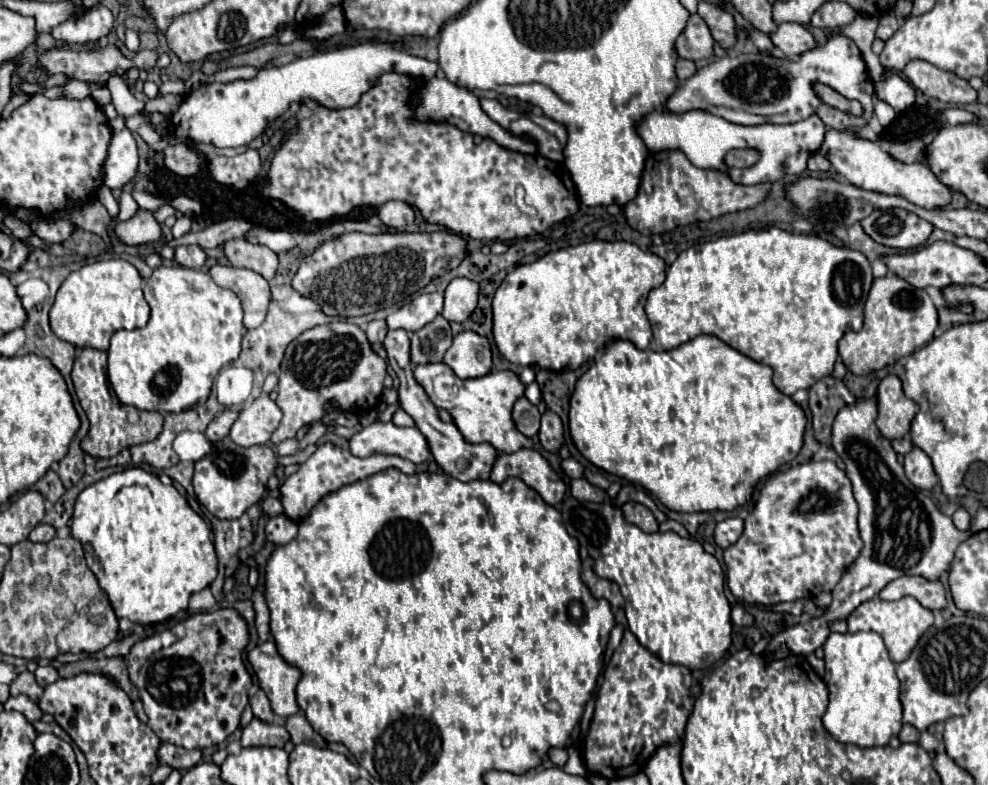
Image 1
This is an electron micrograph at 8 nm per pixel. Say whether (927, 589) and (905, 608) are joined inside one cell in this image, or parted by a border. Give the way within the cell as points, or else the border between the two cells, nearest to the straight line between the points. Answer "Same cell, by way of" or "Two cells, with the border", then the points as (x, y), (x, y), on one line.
Two cells, with the border (878, 596), (881, 600), (886, 601), (895, 601), (905, 596), (912, 596), (915, 600), (919, 601), (923, 608), (931, 610), (936, 615)

